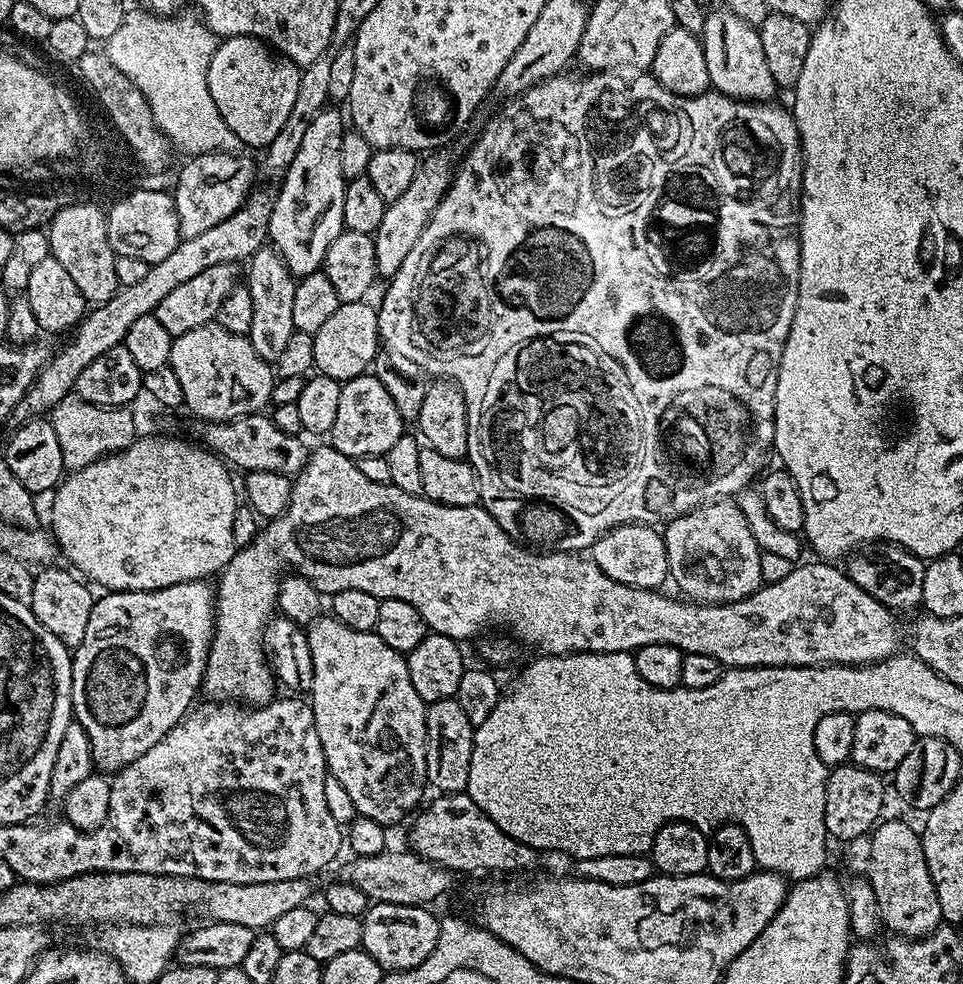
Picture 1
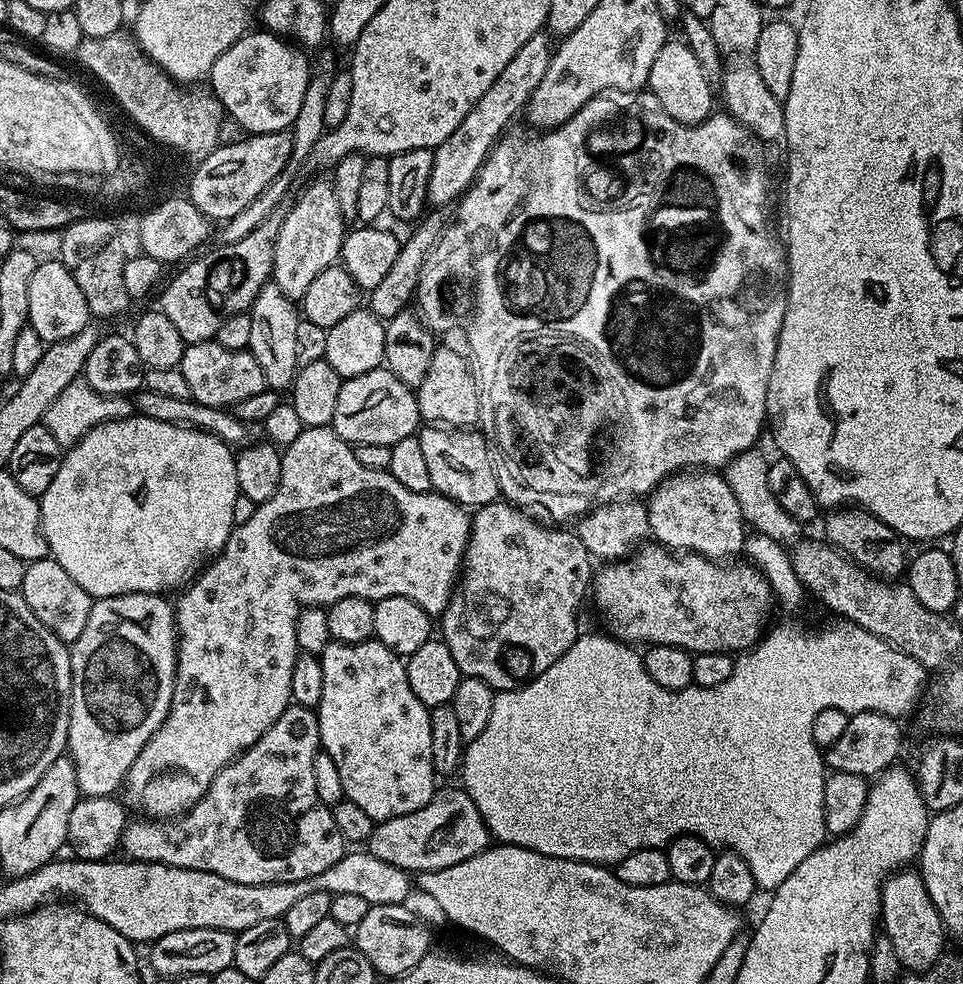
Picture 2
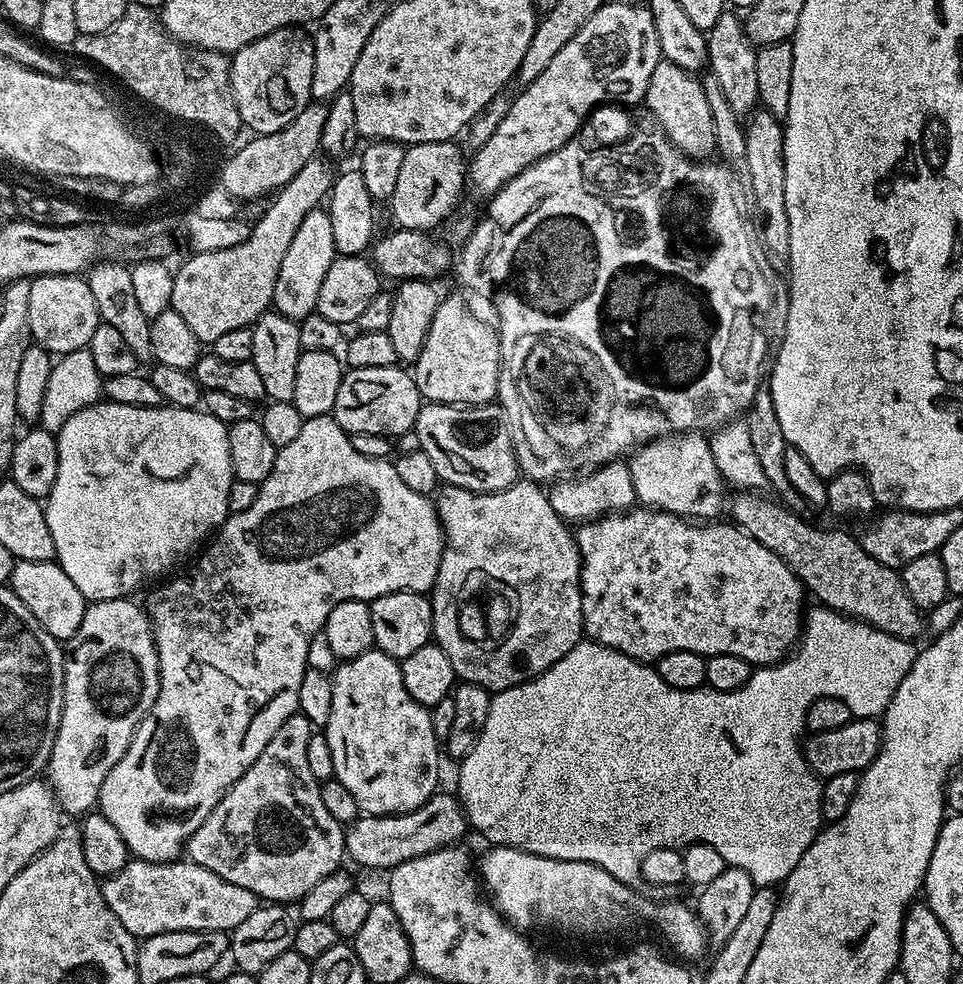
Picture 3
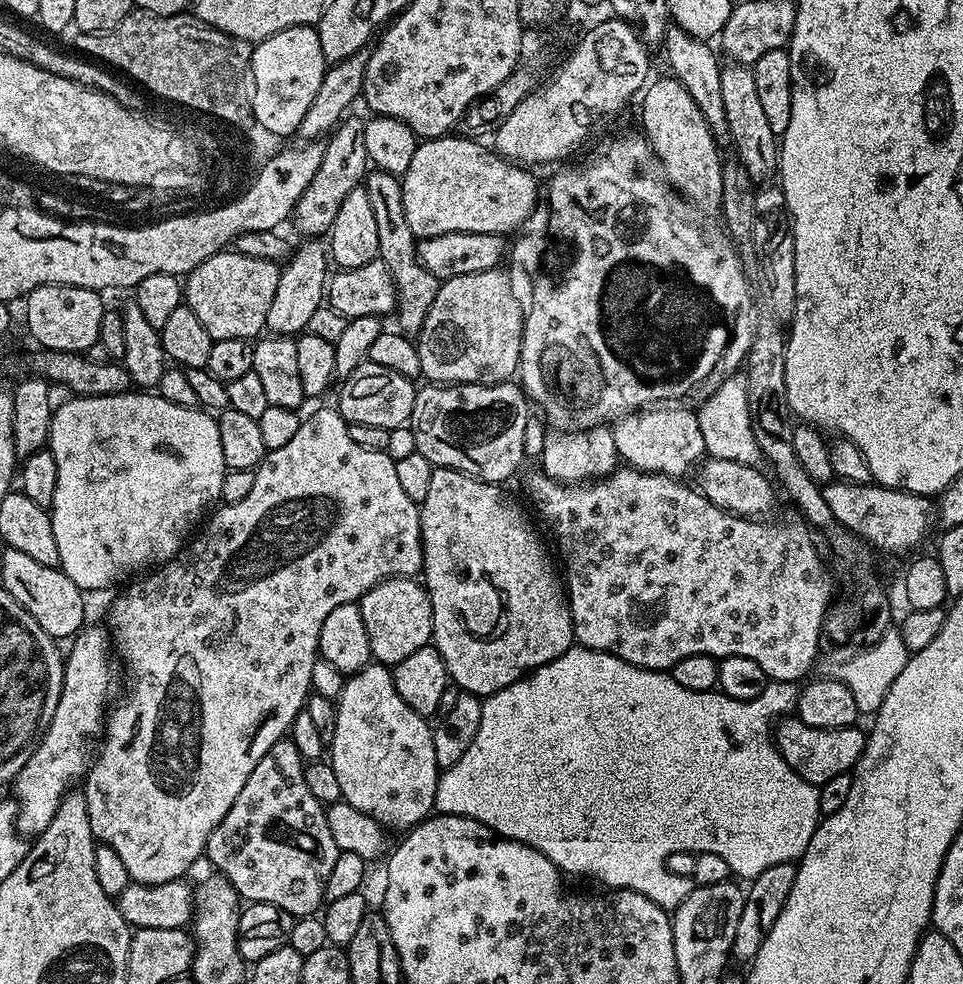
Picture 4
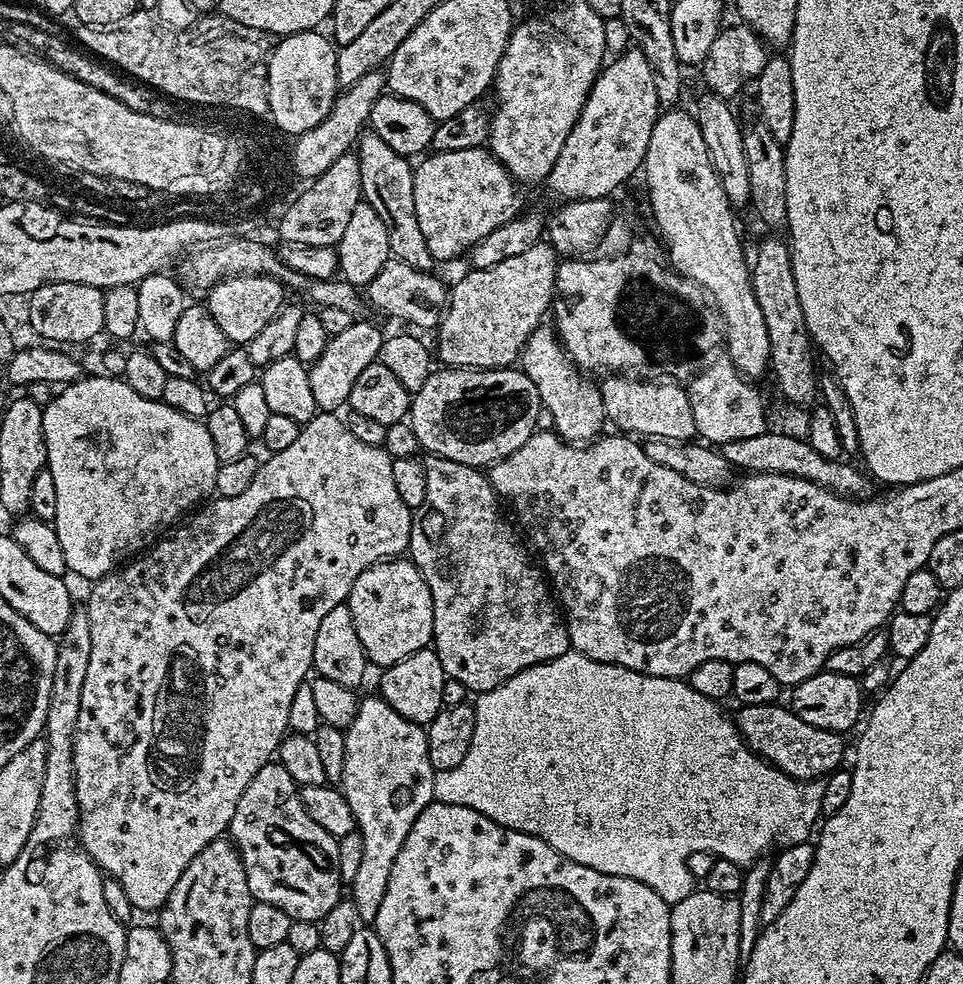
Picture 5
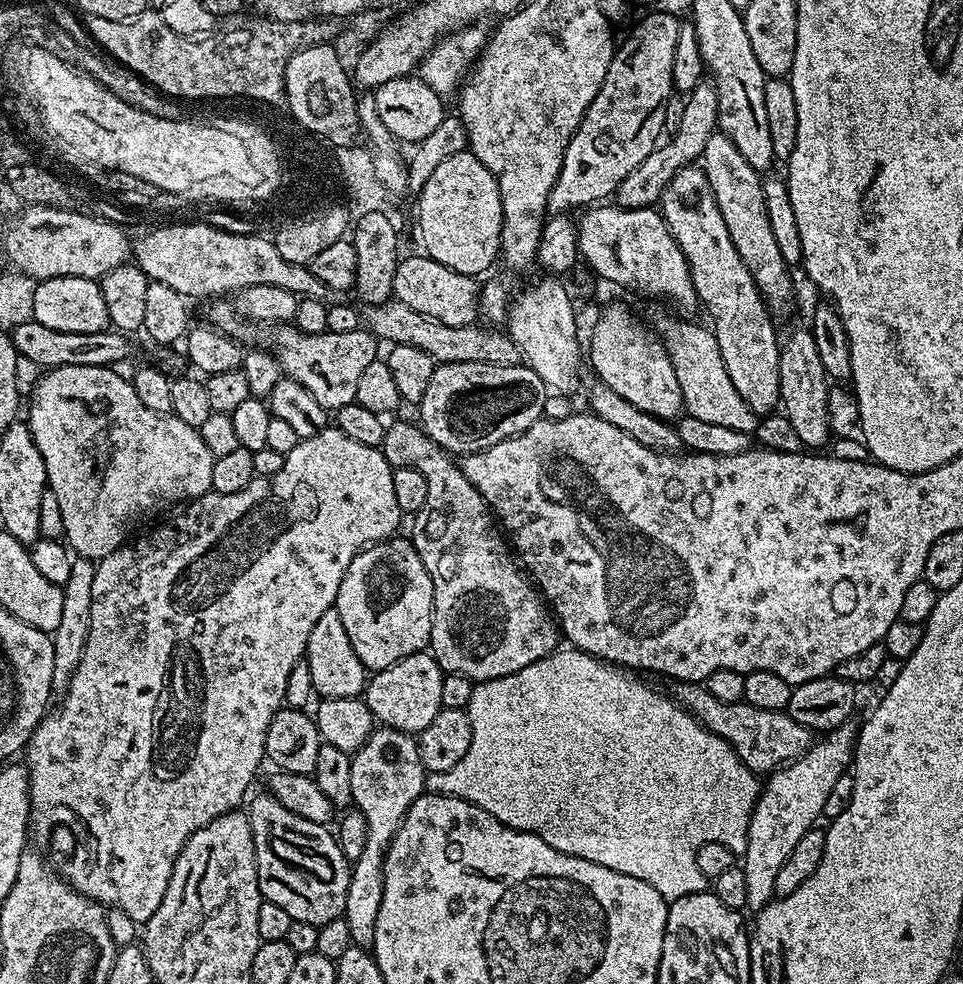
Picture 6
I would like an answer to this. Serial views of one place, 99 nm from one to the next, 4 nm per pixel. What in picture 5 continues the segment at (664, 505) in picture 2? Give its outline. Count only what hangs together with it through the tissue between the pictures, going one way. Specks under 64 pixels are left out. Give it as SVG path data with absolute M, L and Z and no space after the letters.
M608 374L605 377L605 380L598 384L604 415L611 423L613 420L620 427L617 429L621 433L677 442L691 441L697 435L687 387L676 382L633 378L627 374Z

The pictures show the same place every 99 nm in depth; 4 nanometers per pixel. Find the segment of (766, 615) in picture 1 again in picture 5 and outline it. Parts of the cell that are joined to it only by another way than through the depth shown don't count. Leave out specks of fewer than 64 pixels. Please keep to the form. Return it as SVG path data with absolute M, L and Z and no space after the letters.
M317 411L316 416L310 418L310 422L306 422L301 427L298 439L287 450L271 453L267 459L268 461L265 459L261 463L258 474L254 474L254 482L250 482L249 488L244 493L236 495L235 498L222 496L209 499L191 517L193 520L189 524L181 523L179 526L173 527L167 534L161 535L143 554L129 559L123 566L117 567L108 575L95 581L91 585L92 593L89 594L88 601L86 601L88 617L90 618L90 666L86 670L86 682L82 682L82 706L78 710L76 737L74 738L76 801L80 807L78 840L84 851L95 860L101 873L107 874L111 879L118 881L122 886L122 890L126 890L126 898L130 898L133 909L139 911L141 908L144 912L153 911L152 913L155 913L164 907L165 902L170 898L170 890L174 890L178 878L182 878L182 870L186 870L186 866L190 866L193 858L206 845L221 839L228 832L228 824L234 818L238 798L242 798L242 790L246 790L246 786L250 786L250 778L254 778L254 774L258 774L258 770L262 770L262 766L269 764L273 757L277 755L280 741L284 739L289 731L288 719L290 718L290 706L294 694L297 693L298 686L304 683L306 677L313 671L314 638L318 638L318 625L322 623L322 618L326 618L326 614L330 614L330 610L334 610L334 606L347 601L350 590L354 586L354 578L358 578L358 574L362 574L362 570L366 570L371 564L378 563L379 560L403 557L408 550L410 526L412 525L414 512L413 509L406 506L406 502L402 502L402 498L398 498L398 490L394 487L394 477L392 475L393 457L389 456L383 448L366 446L366 442L354 438L354 434L350 434L350 430L344 425L343 419L336 412Z

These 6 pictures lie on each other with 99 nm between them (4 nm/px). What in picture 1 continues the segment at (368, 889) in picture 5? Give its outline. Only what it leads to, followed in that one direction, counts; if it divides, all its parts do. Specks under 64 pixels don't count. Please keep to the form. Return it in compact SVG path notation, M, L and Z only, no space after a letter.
M325 614L316 620L307 629L307 634L310 654L314 657L314 682L310 703L314 710L314 722L318 726L318 738L322 738L322 750L330 775L346 788L346 793L350 794L359 815L385 826L396 824L399 820L407 821L421 807L420 799L423 798L424 788L428 784L428 709L424 700L418 698L414 682L410 682L407 659L386 646L386 642L382 642L382 638L375 632L350 630L350 626L338 622L331 614Z

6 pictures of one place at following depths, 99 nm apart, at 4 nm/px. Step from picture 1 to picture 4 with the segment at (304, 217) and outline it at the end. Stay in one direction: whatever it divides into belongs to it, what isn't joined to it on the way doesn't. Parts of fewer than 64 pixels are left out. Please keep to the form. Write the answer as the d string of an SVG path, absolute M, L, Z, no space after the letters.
M308 238L303 243L281 267L278 290L274 293L274 302L270 302L270 311L266 313L264 326L273 336L295 337L303 333L314 310L318 310L318 306L326 300L326 285L330 279L329 253L319 239Z

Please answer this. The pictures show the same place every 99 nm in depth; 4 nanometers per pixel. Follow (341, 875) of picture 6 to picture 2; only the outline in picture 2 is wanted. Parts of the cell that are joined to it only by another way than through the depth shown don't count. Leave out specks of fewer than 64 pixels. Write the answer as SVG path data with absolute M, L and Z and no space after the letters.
M292 704L280 715L278 722L274 722L270 726L270 730L266 730L266 734L262 734L262 738L258 738L258 742L254 742L254 746L250 746L247 750L241 752L235 760L229 762L217 774L214 782L210 782L210 790L206 790L206 794L189 812L185 812L183 816L165 820L160 818L133 819L128 827L124 829L124 838L122 841L123 855L128 860L141 860L142 862L150 862L151 864L169 864L170 866L185 868L186 870L202 870L210 874L218 874L222 878L230 878L230 882L242 882L243 884L285 884L286 882L298 882L299 880L314 878L318 874L322 874L322 870L330 870L330 866L334 866L334 862L338 862L338 858L344 856L346 842L334 822L331 807L324 804L321 798L318 798L317 787L314 784L314 760L315 756L321 750L319 715L311 708L303 708L300 704Z

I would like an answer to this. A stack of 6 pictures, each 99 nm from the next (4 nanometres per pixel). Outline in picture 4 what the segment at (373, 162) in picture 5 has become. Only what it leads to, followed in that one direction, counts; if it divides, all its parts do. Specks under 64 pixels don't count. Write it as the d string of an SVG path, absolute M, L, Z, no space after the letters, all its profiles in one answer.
M372 170L365 175L362 187L370 194L370 206L374 210L374 219L378 221L378 259L388 268L394 278L398 293L398 307L394 313L399 331L405 334L419 333L422 322L426 322L426 314L430 310L430 302L434 302L434 294L438 294L442 281L426 266L422 266L418 251L418 237L410 230L410 222L406 222L406 210L402 206L401 177Z

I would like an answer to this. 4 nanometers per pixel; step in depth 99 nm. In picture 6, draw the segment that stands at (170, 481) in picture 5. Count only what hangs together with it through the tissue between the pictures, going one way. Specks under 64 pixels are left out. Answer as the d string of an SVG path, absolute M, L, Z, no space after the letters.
M58 366L49 368L36 384L32 401L27 401L26 423L46 462L48 487L58 497L64 523L63 539L77 557L93 562L106 558L129 539L128 531L143 516L167 504L183 505L212 491L212 456L197 429L176 416L155 412L138 399L134 386L112 374L109 367Z

